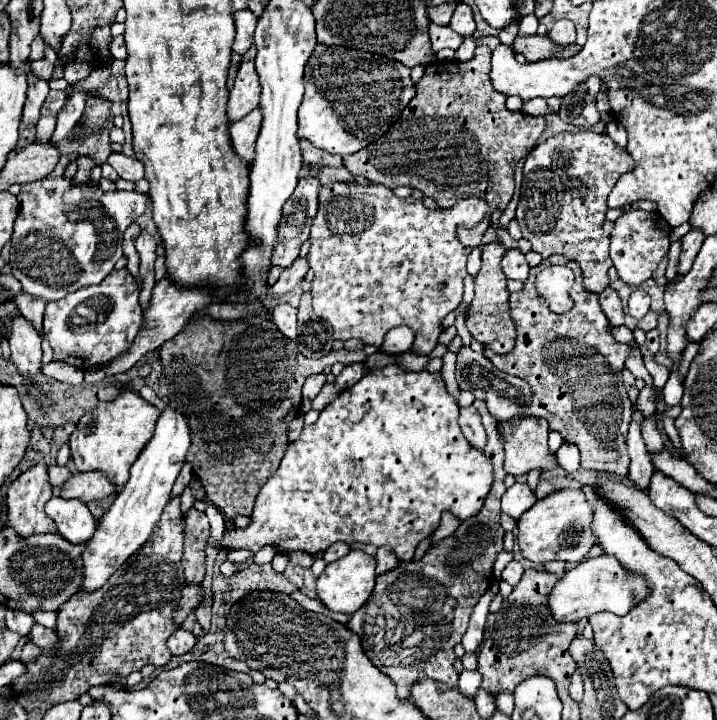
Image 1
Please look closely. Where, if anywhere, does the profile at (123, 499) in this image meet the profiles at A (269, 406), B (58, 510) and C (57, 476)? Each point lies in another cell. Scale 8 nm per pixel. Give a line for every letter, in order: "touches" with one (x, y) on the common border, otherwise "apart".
A: touches (189, 425)
B: touches (93, 533)
C: apart

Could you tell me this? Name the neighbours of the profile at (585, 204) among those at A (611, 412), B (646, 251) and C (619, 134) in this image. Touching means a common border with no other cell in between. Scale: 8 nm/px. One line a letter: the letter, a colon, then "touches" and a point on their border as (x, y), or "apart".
A: touches (582, 282)
B: touches (609, 251)
C: touches (614, 142)

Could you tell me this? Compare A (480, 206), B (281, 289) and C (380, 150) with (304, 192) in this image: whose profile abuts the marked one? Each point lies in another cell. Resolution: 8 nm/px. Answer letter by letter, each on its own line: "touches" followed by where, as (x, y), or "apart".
A: touches (316, 212)
B: touches (291, 263)
C: apart

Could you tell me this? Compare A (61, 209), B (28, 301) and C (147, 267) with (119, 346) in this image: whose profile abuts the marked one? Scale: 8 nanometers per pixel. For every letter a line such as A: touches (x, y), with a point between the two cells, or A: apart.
A: touches (80, 288)
B: touches (42, 321)
C: touches (138, 295)

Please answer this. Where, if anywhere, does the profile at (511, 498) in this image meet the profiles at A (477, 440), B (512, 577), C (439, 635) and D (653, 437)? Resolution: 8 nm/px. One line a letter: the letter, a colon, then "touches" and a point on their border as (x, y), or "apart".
A: apart
B: apart
C: touches (500, 501)
D: apart

